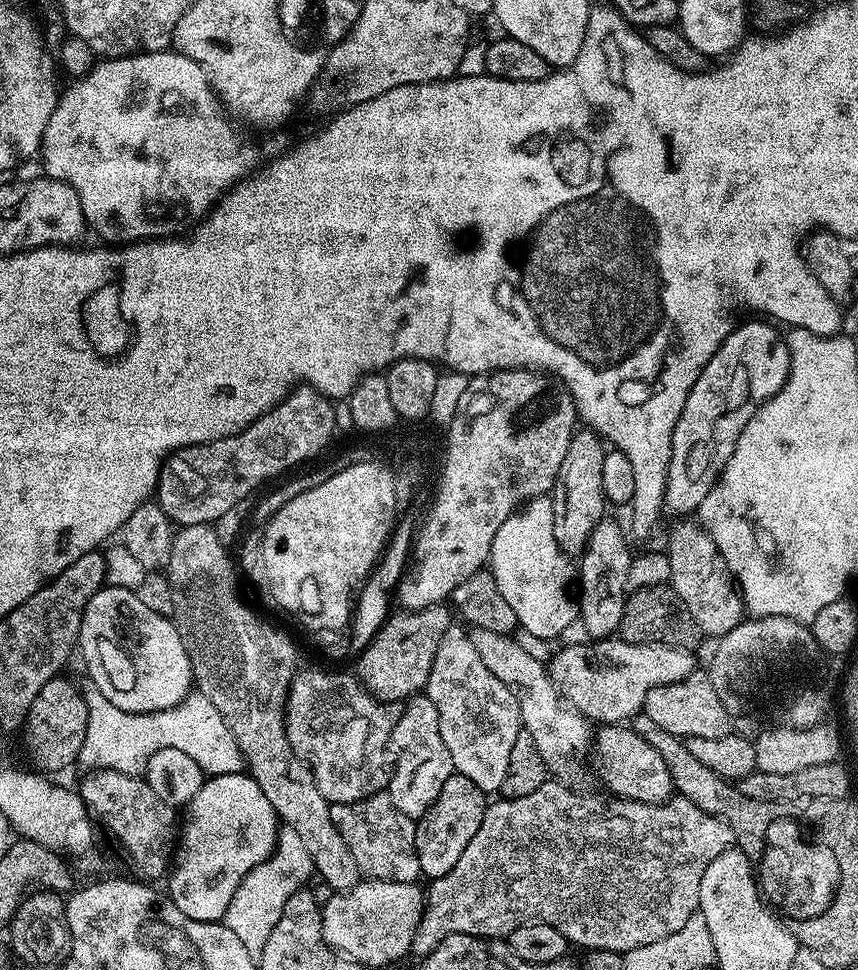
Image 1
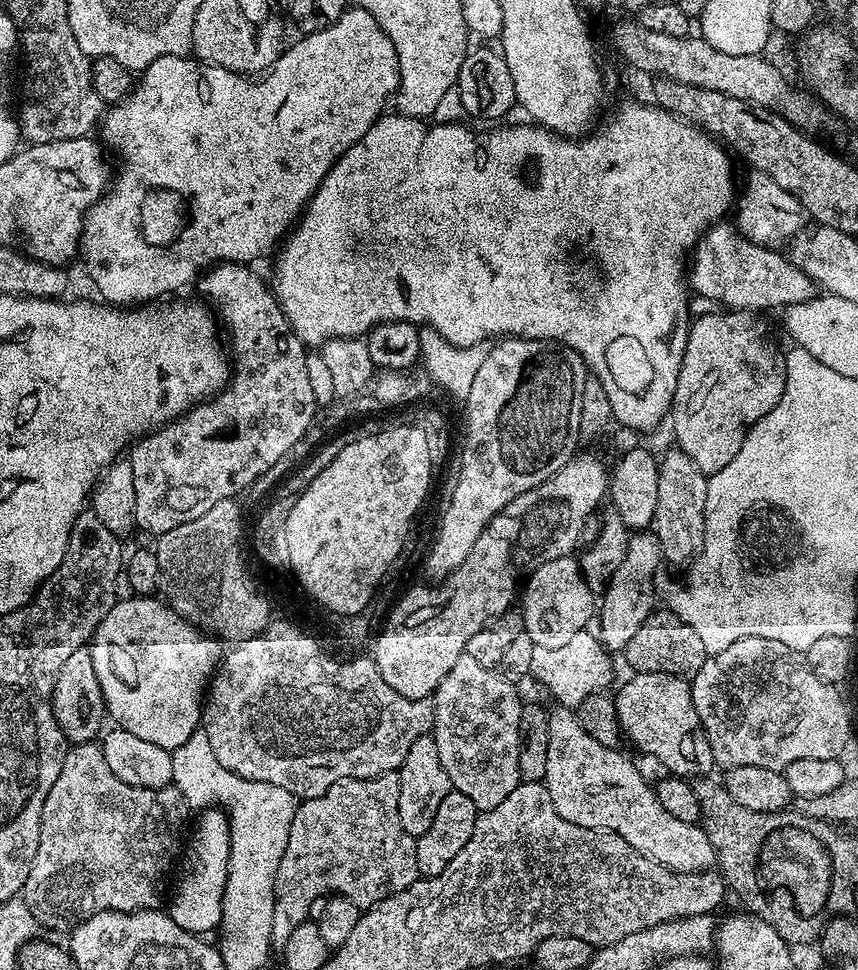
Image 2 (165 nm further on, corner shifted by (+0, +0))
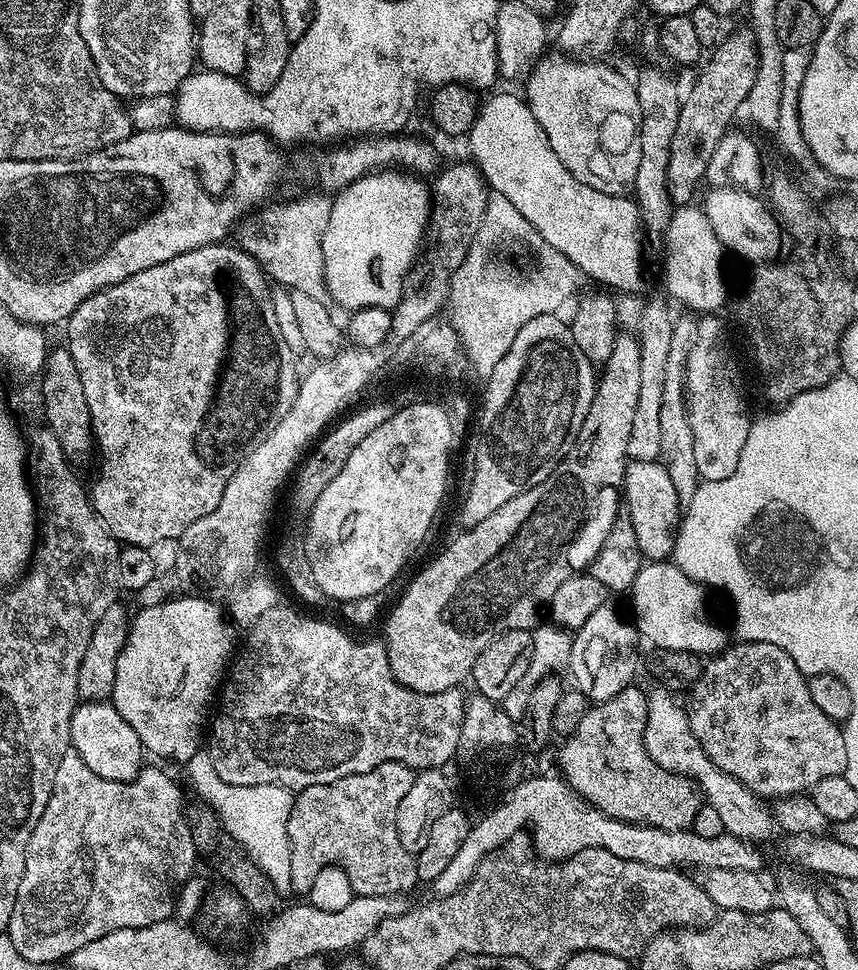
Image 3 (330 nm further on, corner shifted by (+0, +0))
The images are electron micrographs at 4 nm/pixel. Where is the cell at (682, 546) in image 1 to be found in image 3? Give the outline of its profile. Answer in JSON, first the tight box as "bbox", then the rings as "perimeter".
{"bbox":[659,314,701,502],"perimeter":[[[684,314],[672,325],[670,334],[670,354],[666,357],[666,383],[662,386],[662,407],[660,408],[660,443],[659,461],[664,465],[666,474],[670,474],[670,482],[674,482],[674,490],[682,502],[694,498],[695,490],[701,484],[698,465],[694,462],[694,434],[690,434],[690,418],[684,397],[684,367],[688,361],[690,350],[696,341],[697,321],[691,315]]]}

